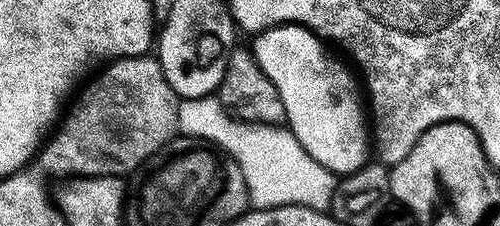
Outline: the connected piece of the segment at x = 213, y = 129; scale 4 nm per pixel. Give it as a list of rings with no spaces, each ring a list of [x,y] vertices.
[[[216,96],[187,97],[178,104],[179,123],[178,130],[186,137],[199,137],[202,141],[208,141],[228,153],[231,159],[243,171],[243,179],[247,183],[249,192],[249,204],[253,209],[274,209],[284,205],[302,205],[308,209],[328,210],[329,204],[334,204],[335,194],[339,189],[338,178],[328,169],[323,167],[311,155],[307,155],[305,148],[295,139],[295,135],[280,124],[258,124],[238,120],[228,112]]]

